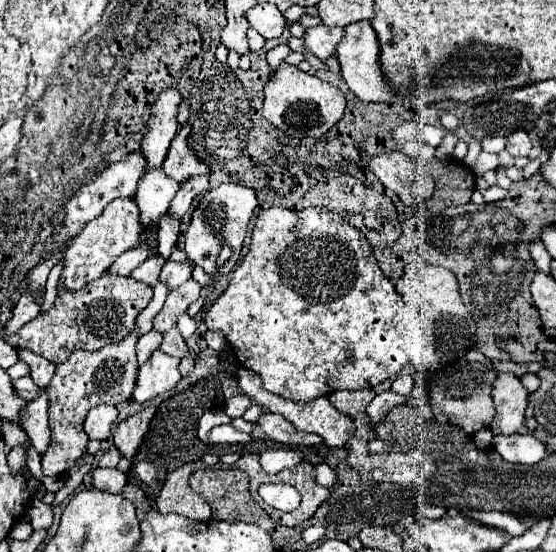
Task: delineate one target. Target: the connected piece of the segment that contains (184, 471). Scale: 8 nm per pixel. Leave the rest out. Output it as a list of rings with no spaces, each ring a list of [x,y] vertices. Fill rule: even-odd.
[[[192,461],[176,471],[172,471],[160,491],[156,507],[160,513],[178,513],[194,521],[208,521],[211,518],[211,507],[198,493],[194,493],[188,485],[188,477],[196,469],[204,469],[204,461]]]

